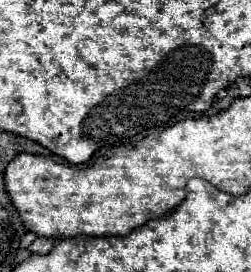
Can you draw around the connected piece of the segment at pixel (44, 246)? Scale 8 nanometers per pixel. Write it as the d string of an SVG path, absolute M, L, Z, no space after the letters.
M37 237L37 239L33 241L33 245L31 245L31 251L45 255L47 251L53 249L55 243L57 243L57 239L53 239L53 237L51 237L51 239L47 239L47 237Z

